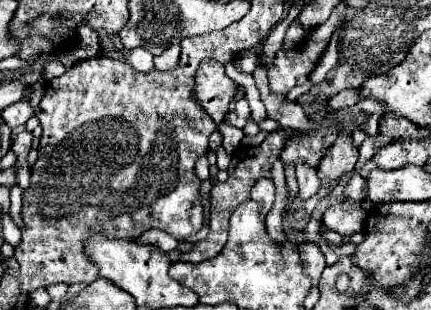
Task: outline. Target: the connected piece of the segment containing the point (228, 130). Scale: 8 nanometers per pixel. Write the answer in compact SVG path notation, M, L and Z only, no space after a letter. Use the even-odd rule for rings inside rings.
M223 121L223 123L219 123L219 133L223 135L223 139L225 139L225 143L227 143L227 145L223 145L225 151L227 151L229 155L235 153L235 149L239 147L239 143L241 143L241 139L243 139L243 131L237 129L237 127L233 127L233 125L229 125L227 121Z

